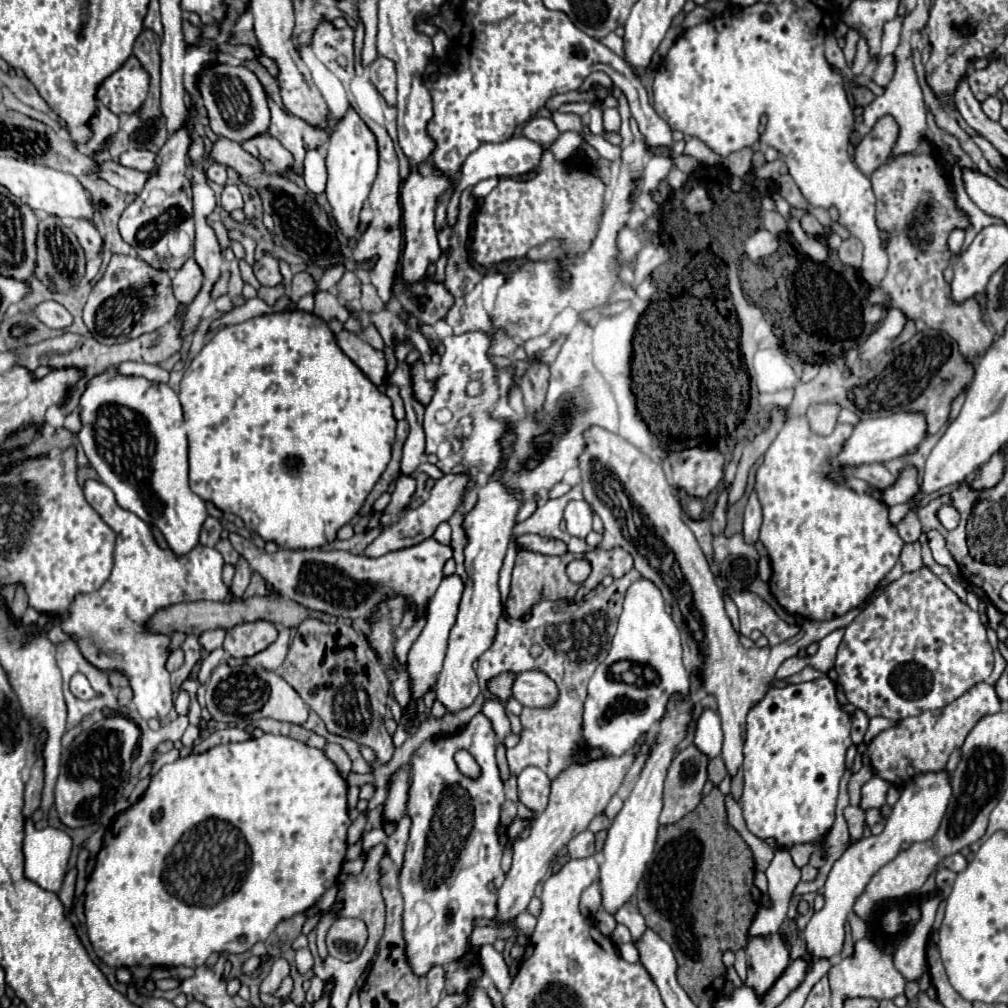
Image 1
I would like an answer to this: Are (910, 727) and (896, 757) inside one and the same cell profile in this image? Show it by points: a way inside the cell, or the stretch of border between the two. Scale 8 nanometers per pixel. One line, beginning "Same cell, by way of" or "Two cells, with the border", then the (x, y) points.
Same cell, by way of (903, 724)

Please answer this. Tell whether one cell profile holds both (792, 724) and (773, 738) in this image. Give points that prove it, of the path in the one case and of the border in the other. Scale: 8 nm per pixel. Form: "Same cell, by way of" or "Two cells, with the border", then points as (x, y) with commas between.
Same cell, by way of (777, 738)

